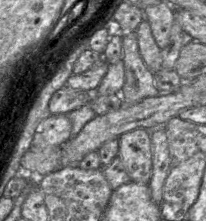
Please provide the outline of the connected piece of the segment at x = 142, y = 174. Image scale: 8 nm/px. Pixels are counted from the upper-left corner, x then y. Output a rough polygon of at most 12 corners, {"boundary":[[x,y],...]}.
{"boundary":[[151,131],[119,138],[118,157],[132,182],[152,174]]}

